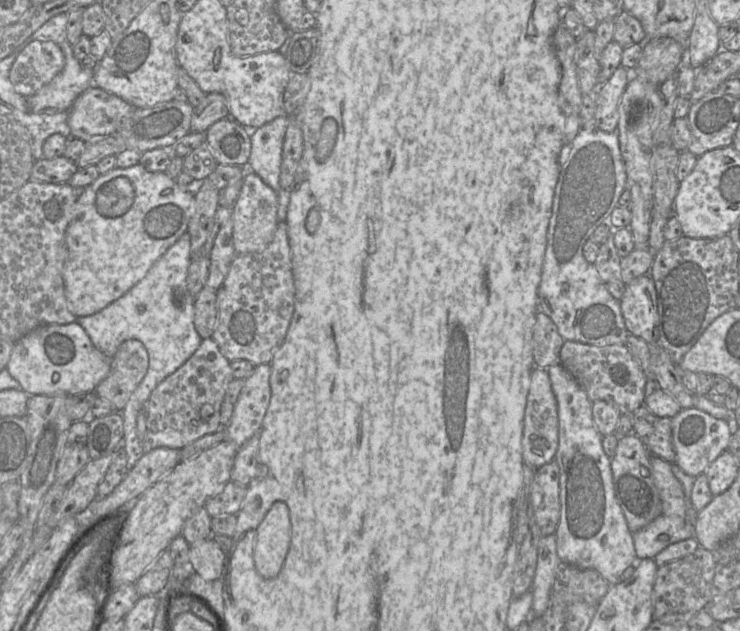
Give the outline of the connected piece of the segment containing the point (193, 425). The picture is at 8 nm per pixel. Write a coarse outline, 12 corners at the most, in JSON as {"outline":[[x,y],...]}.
{"outline":[[212,338],[145,402],[144,453],[218,431],[230,361]]}

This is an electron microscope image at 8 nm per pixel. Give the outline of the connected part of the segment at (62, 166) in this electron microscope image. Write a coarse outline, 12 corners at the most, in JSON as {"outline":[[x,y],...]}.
{"outline":[[63,156],[34,162],[30,181],[67,183],[79,169]]}

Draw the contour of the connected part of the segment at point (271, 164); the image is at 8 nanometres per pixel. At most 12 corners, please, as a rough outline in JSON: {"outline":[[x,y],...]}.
{"outline":[[289,117],[250,129],[246,166],[276,192]]}

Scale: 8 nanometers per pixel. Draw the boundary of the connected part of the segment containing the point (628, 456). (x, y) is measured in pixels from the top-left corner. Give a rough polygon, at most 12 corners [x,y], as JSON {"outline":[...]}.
{"outline":[[632,433],[611,460],[632,533],[662,515],[650,455]]}

